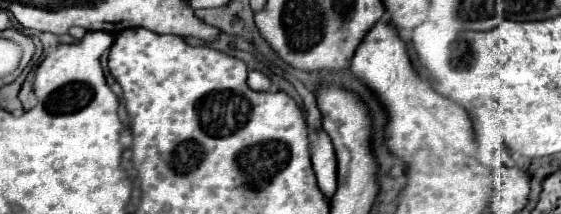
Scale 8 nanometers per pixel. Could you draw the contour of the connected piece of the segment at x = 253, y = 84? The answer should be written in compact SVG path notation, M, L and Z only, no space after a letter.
M250 71L248 73L248 87L254 91L268 91L270 89L270 79L262 71Z

